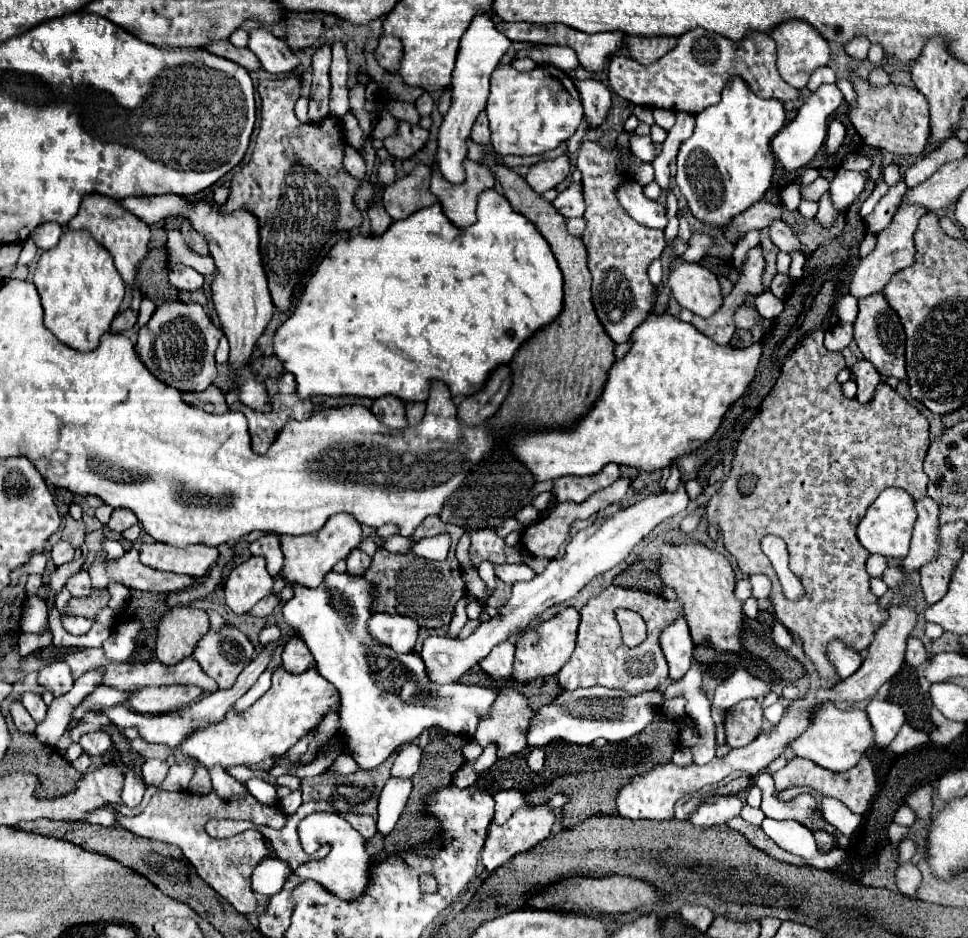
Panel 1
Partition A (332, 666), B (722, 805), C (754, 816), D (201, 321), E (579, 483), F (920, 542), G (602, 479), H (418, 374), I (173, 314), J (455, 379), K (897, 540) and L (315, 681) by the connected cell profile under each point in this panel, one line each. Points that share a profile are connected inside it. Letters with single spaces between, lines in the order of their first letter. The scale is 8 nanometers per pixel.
A
B
C
D I
E G
F
H J
K
L

